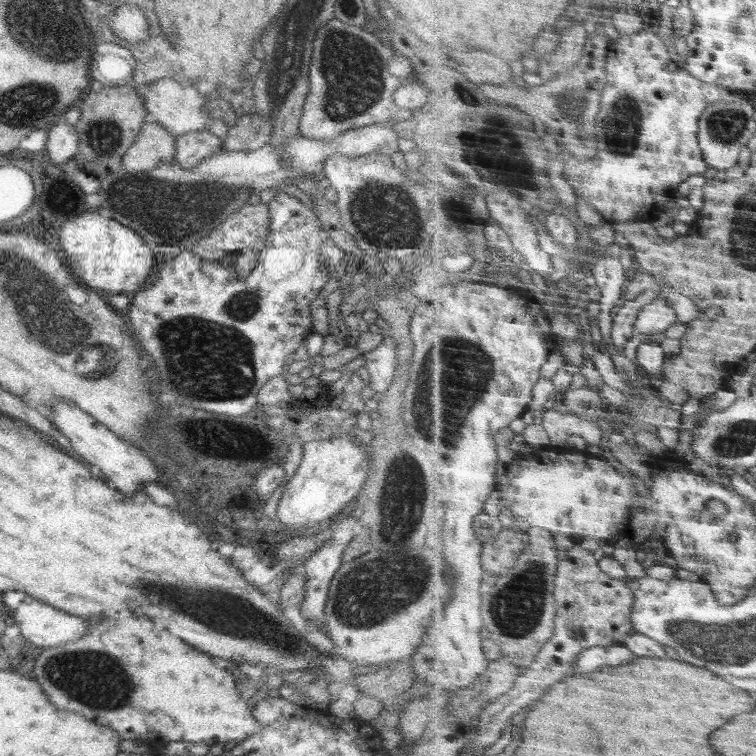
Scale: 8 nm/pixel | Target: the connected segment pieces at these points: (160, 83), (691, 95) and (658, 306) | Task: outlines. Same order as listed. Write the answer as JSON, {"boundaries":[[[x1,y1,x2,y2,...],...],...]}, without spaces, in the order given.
{"boundaries":[[[162,78,162,80,154,80,150,84,142,84,137,88,138,94,144,99,144,105,150,114,150,119,160,123,174,137,184,136,190,132,200,132,200,130,208,129,212,123,204,97,199,90,192,88,192,86,183,87,177,80]],[[647,27,643,32,631,36,622,34,611,44,608,52,608,86,602,100,602,112,598,116,598,134,600,134,600,156,592,162,582,162,572,158,564,148,564,158,568,160,568,178,574,184,577,193,598,208,606,222,624,223,632,221,654,221,665,212,665,207,674,204,678,186,684,184,690,176,708,172,712,166,704,157,700,142,700,120,706,108,722,102,740,102,745,104,739,92,729,88,710,84,694,76,687,68,682,69,670,56,668,46,657,34,657,29]],[[658,299,640,312,636,330,644,334,665,332,678,322,678,311,672,307,672,303,668,299]]]}

